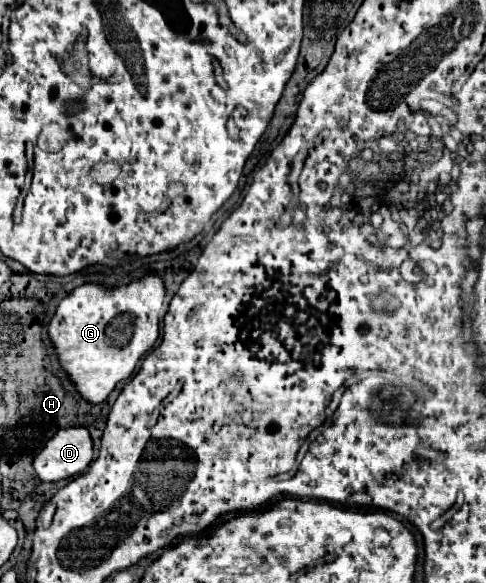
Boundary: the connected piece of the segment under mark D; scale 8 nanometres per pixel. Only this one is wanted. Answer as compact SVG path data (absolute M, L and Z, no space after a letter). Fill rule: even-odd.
M86 427L60 429L44 449L34 457L32 465L40 481L60 481L80 475L92 461L92 439Z

